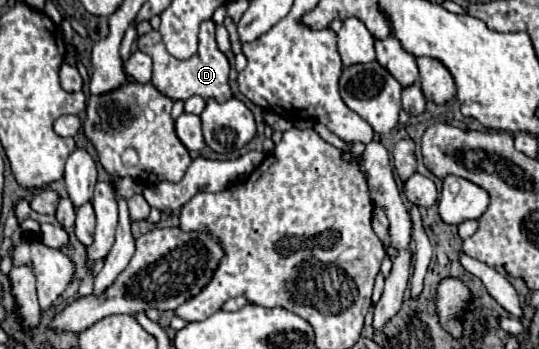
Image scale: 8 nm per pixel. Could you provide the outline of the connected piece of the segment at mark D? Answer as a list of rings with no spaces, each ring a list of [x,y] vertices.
[[[205,20],[199,30],[199,50],[187,60],[179,60],[171,56],[161,40],[161,34],[157,30],[151,30],[145,36],[137,38],[137,48],[151,56],[153,60],[153,78],[151,82],[171,100],[187,100],[191,96],[201,96],[205,100],[215,102],[227,102],[233,94],[229,88],[229,60],[225,54],[217,48],[215,42],[215,24],[211,20]]]

